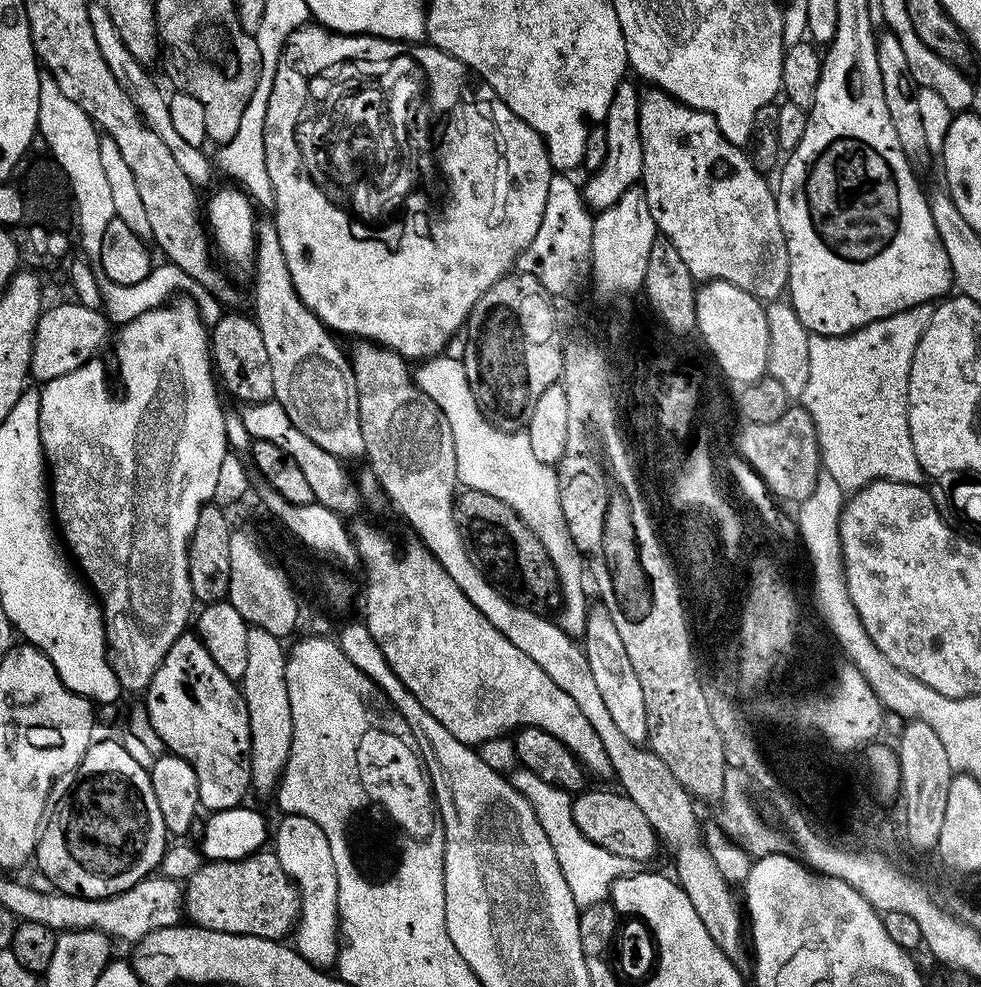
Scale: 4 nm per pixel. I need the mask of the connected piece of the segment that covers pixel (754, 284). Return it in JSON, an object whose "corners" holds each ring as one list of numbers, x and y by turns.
{"corners":[[655,86,649,87,646,90,640,92,640,109,638,110,638,126,640,127,640,137,642,138,642,170,640,171,639,183,644,189,646,194,646,206,650,206,650,218,654,218,656,223,657,233,661,236,665,236,670,242,674,242,674,247,678,250,678,254,682,254,682,262,686,262,686,270,690,270,693,280,697,282,707,282,710,280,725,280,730,282,734,286,738,286,742,290,746,290,750,295,755,296,757,300,761,302,772,302,777,298,785,295,788,286,788,271,790,270,790,258,788,257,788,251,786,250,786,238,782,234,782,222,778,222,778,210,776,209,776,198,774,195,774,188,771,183,767,184,764,181,765,173,759,168,755,168,752,164,752,157,747,151,739,144,731,144,729,140,722,134,722,130,718,126,718,122,710,115,709,112,703,112,702,110,694,110,690,106,686,106,680,100,674,99,669,92,664,92,660,88]]}

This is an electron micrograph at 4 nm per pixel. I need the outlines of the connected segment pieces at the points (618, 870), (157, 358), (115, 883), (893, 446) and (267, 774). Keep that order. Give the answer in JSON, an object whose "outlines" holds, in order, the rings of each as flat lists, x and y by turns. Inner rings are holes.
{"outlines":[[[527,770,513,771,510,779,513,786,528,799,534,814,538,814,538,822,542,822,542,830,546,830,550,846,554,846,562,878,566,878,566,886,570,886,570,894,574,897,577,908,583,910,605,903,612,883,620,876,630,876,637,871,637,861,610,854,610,850,602,850,602,846,594,846,594,842,590,842,590,838,586,838,586,834,578,830,578,822,574,822,572,817,573,797,565,789,550,782,542,782,542,778]],[[188,298,173,299,163,304,161,308,155,308,134,318,117,332,120,333,117,336,115,333,114,344,116,340,116,368,120,371,120,376,108,376,103,359,97,358,88,364,83,364,78,370,70,370,70,374,62,374,47,381,39,389,40,437,44,447,46,468,50,473,50,508,66,548,68,543,67,551,70,556,72,551,71,559,73,561,76,559,80,563,79,571,83,579,98,597,98,603,104,614,104,626,108,629,108,651,114,661,120,687,125,693,143,693,152,681,152,675,158,670,162,658,166,658,170,646,174,646,176,639,186,631,193,619,194,601,188,573,188,543,194,534,194,525,198,523,198,514,204,509,204,505,212,500,222,458,226,458,230,449,224,425,226,408,225,405,220,405,220,396,216,393,218,380,214,375,210,355,210,332,204,319,200,317,200,309,195,303]],[[97,739,86,750,80,767,77,768,74,773,74,779,71,783,72,782,72,797,70,797,65,804,58,805,53,812,51,809,50,815,47,817,46,823,43,825,42,831,38,837,38,843,34,853,35,863,40,863,39,871,48,879,49,885,51,885,53,889,66,893,68,896,106,898,107,896,117,896,119,892,130,890,130,886,134,886,139,880,153,875,153,873,159,869,160,860,164,856,164,851,166,845,169,843,170,837,166,830,166,826,162,822,162,813,158,811,158,802,154,799,154,786,150,786,148,768,145,767,145,765,140,765,118,741]],[[923,304,878,322,870,322,849,336,809,335,810,378,806,378,806,390,802,390,798,400,816,427,823,471,828,472,846,494,857,492,875,480,893,485,906,482,910,486,926,480,926,473,918,462,918,454,914,454,914,442,910,438,908,383,914,350,933,318,933,305]],[[249,627,246,638,246,670,238,687,244,693,250,722,251,787,260,792,275,793,280,775,290,758,294,722,290,714,290,694,286,694,286,644,267,630]]]}

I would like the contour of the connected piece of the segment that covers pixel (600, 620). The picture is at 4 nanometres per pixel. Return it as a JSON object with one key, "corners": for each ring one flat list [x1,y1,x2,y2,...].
{"corners":[[596,606,587,613,585,632,582,637,584,653,588,655,590,670,594,674,594,682,598,682,598,691,602,694,602,702,606,702,606,710,610,710,610,718,614,718,614,726,630,738,630,742,643,745,648,738,646,722,646,702,642,698,642,686,634,674,634,666,630,666,630,658,626,654,626,646,622,646,622,637,603,606]]}

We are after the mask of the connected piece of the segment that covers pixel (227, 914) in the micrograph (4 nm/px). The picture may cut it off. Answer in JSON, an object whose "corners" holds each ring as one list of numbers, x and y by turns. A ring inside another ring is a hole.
{"corners":[[261,850,241,860,209,860,187,879,182,888,182,908,187,919,206,930,222,930,226,934,254,934,254,938,283,941,300,919,300,890,282,870,275,851]]}

